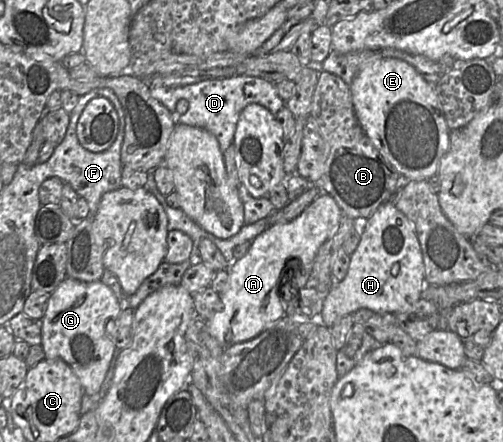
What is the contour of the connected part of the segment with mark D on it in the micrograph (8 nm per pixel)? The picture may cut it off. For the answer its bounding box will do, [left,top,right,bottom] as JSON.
[141,75,285,153]

